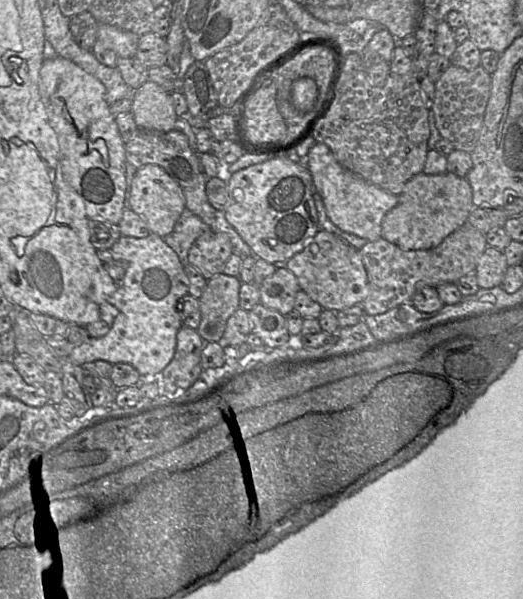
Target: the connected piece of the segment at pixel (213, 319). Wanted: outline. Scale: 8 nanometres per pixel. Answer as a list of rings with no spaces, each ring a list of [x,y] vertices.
[[[218,274],[207,280],[207,286],[199,298],[201,323],[197,329],[199,335],[206,342],[221,342],[224,335],[227,321],[239,308],[239,292],[241,287],[239,278],[226,274]]]

